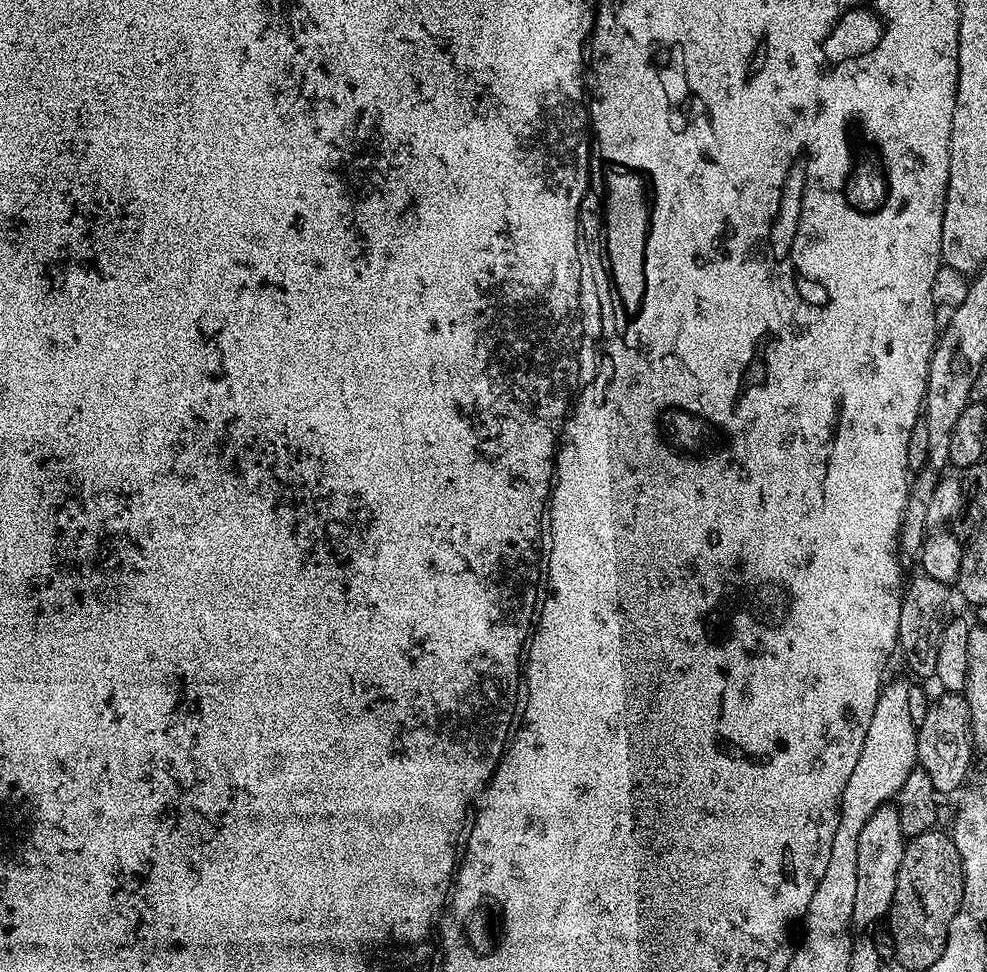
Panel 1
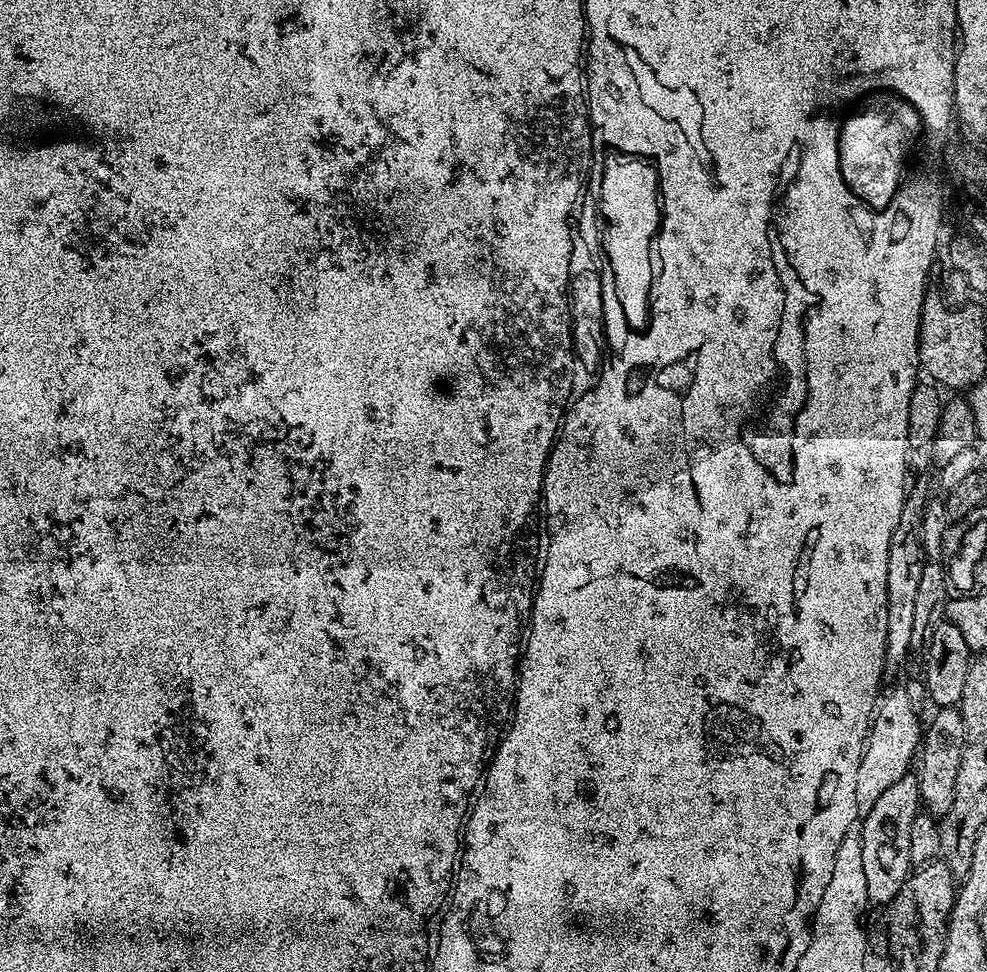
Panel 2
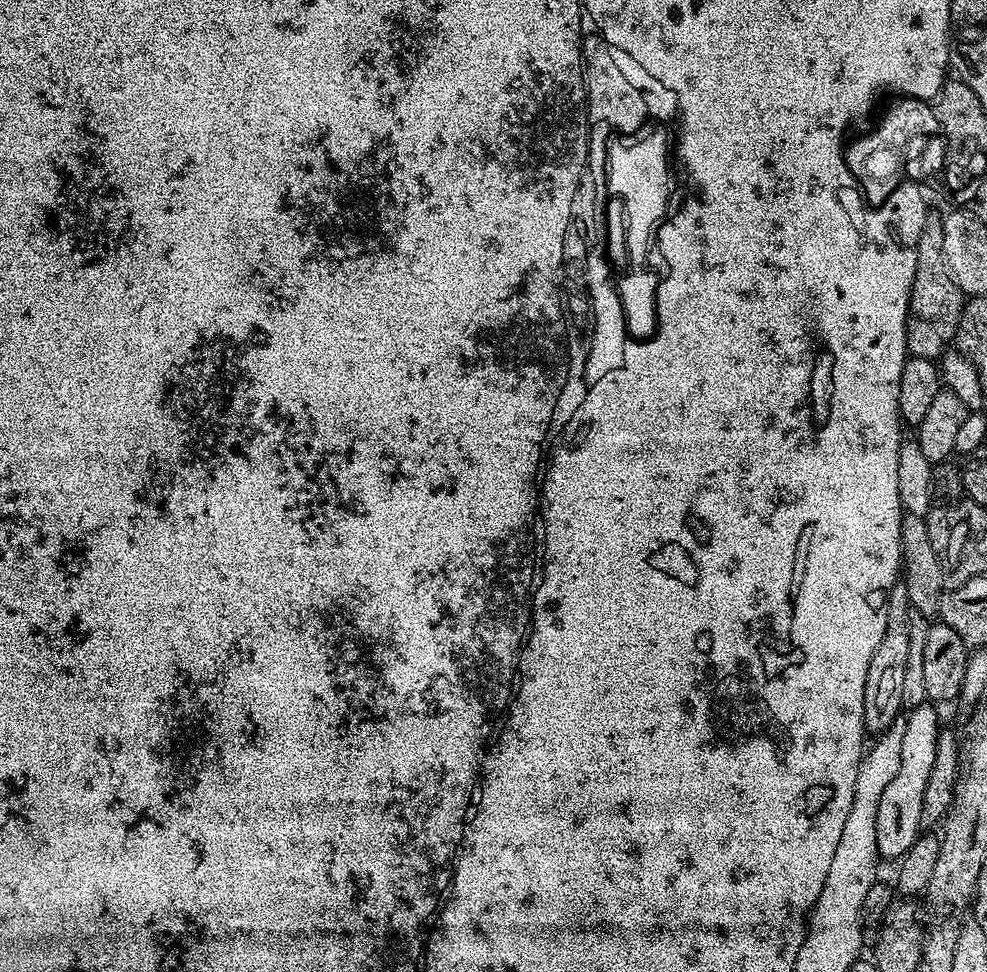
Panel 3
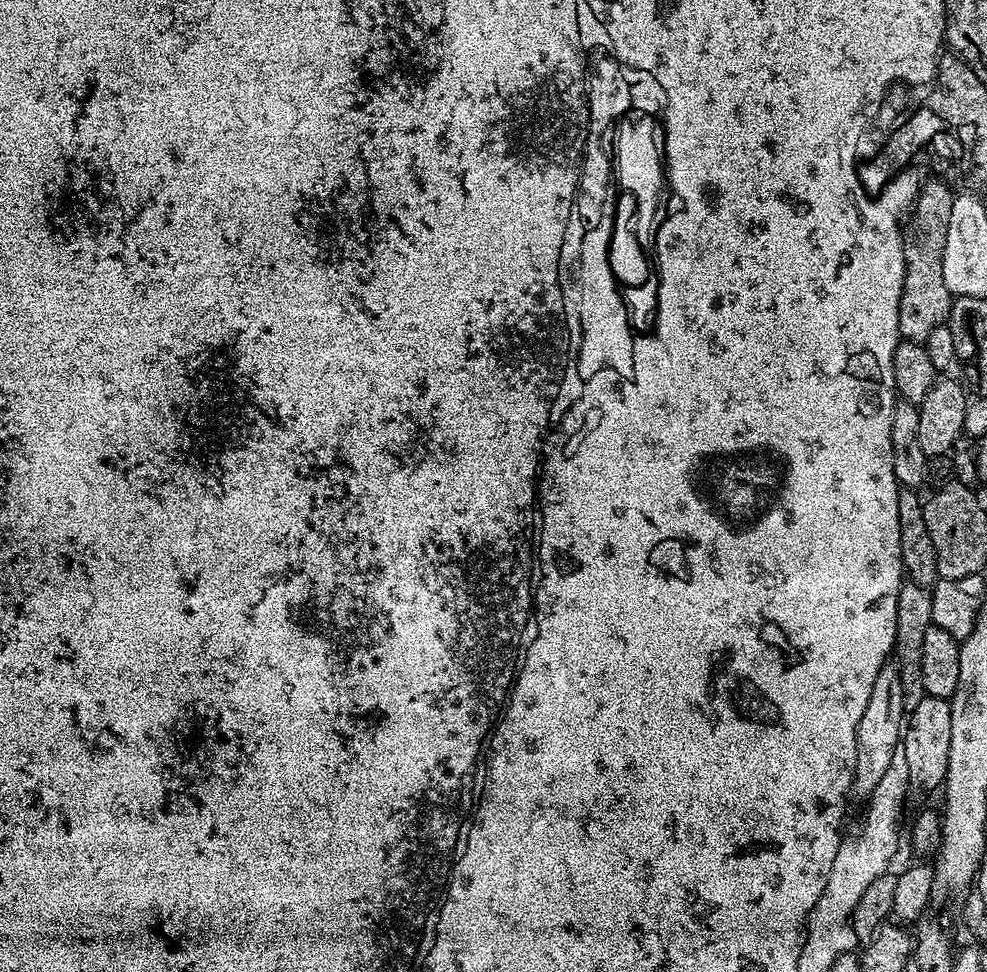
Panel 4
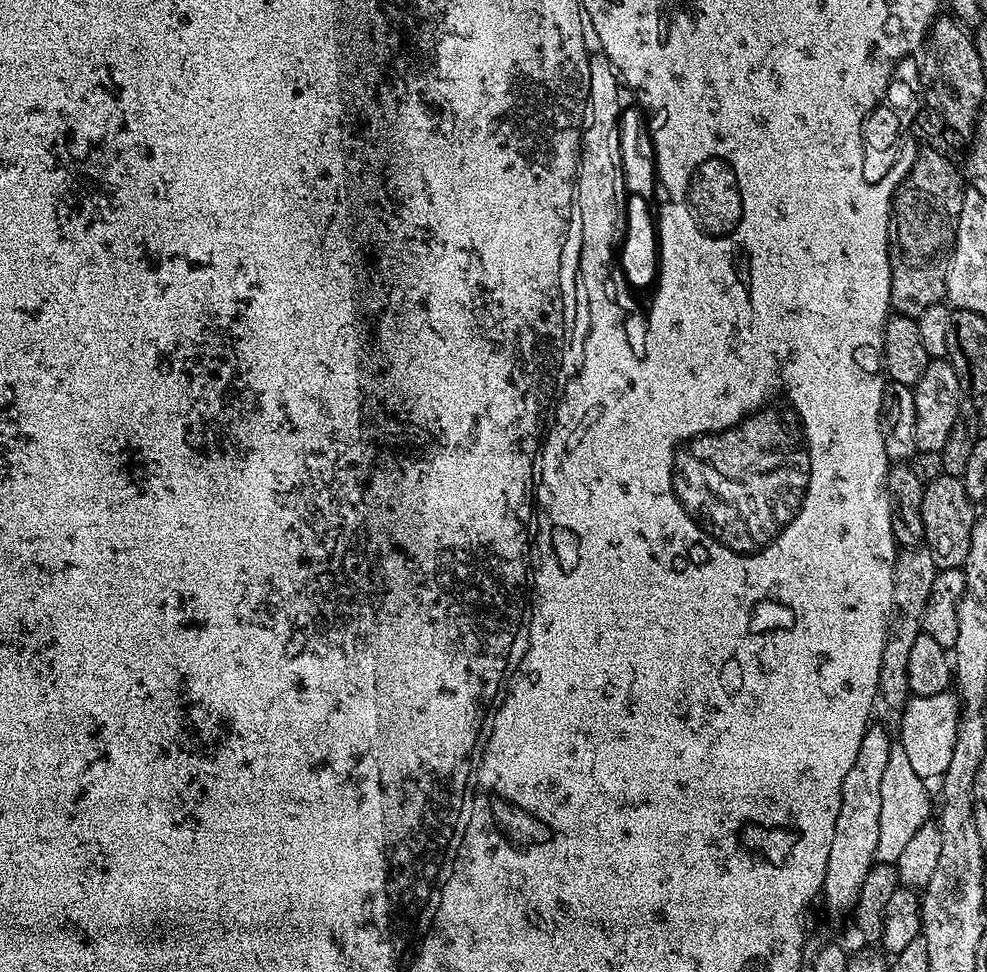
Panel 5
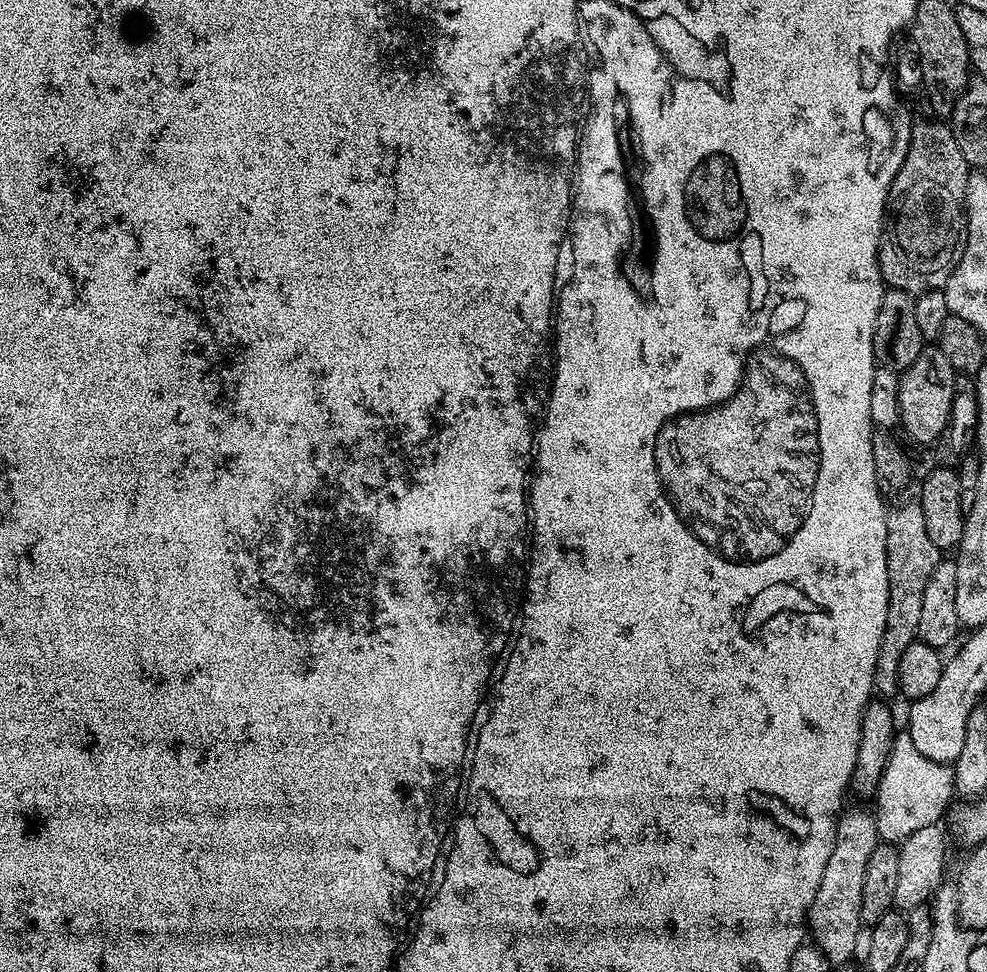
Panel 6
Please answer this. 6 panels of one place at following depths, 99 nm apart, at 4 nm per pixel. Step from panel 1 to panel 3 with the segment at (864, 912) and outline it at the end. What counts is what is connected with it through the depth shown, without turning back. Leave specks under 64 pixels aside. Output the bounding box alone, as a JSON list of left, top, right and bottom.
[876,702,942,862]

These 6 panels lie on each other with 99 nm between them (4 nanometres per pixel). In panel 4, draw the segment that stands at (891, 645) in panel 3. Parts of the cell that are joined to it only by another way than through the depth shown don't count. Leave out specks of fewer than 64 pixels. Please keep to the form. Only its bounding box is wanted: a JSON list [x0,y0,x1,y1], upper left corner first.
[852,662,906,797]

